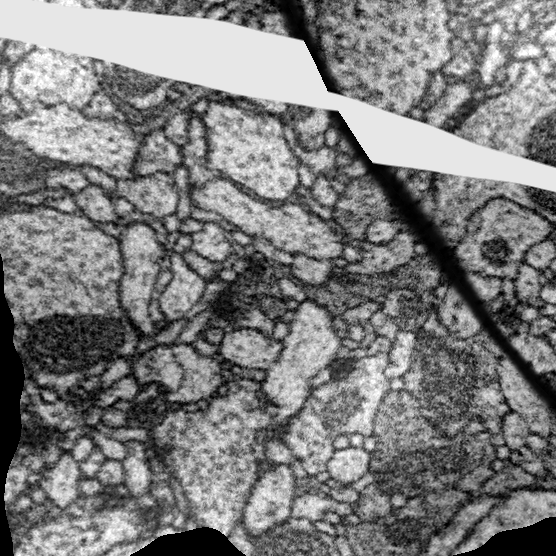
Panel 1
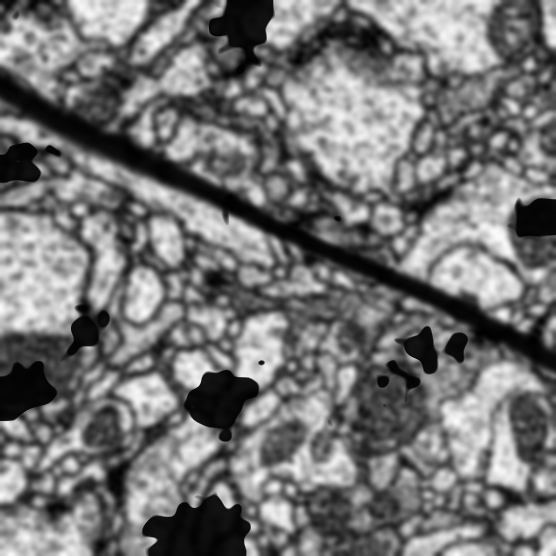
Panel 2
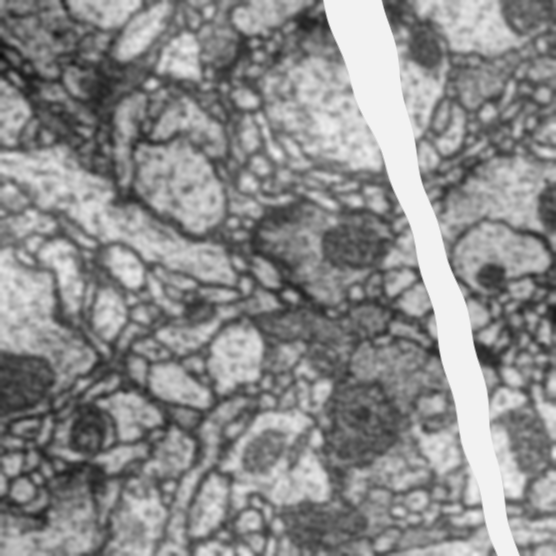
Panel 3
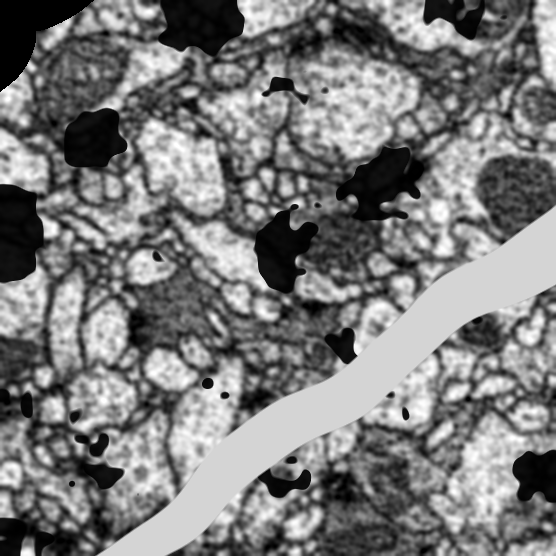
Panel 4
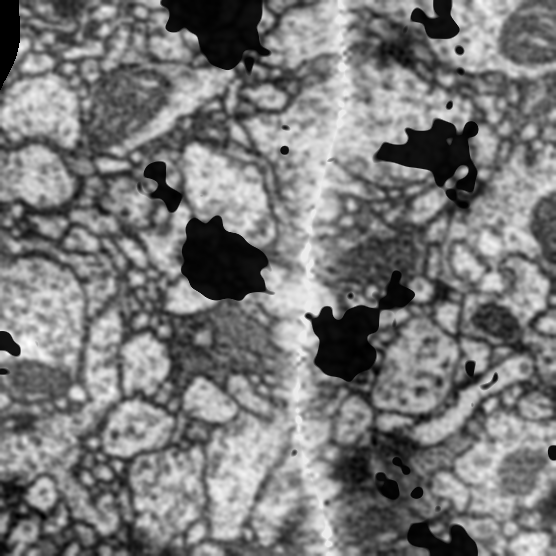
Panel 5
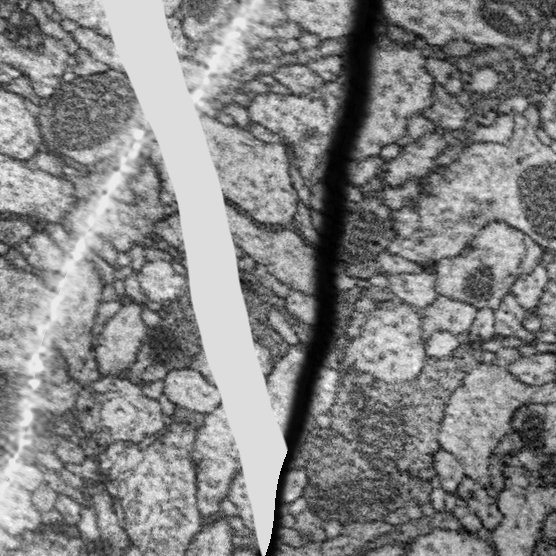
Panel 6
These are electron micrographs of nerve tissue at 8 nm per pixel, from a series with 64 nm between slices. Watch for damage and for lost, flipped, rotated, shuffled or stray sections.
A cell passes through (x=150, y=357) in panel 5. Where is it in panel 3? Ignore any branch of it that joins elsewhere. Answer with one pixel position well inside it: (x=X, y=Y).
(x=110, y=314)

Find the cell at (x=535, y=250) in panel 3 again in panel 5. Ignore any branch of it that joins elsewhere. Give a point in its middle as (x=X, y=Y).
(x=500, y=319)

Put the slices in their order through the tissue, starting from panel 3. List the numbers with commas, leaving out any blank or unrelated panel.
3, 2, 1, 6, 4, 5

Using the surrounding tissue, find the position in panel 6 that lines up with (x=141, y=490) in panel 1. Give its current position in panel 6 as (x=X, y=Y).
(x=92, y=524)

